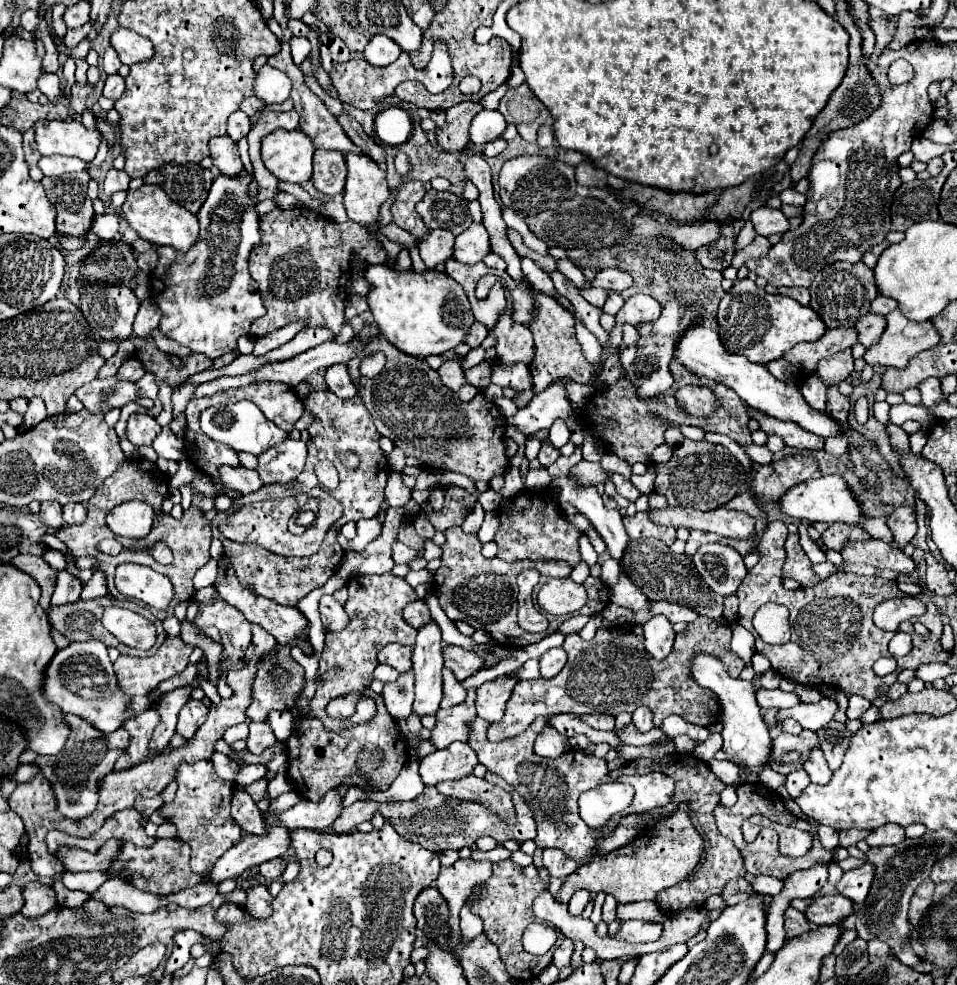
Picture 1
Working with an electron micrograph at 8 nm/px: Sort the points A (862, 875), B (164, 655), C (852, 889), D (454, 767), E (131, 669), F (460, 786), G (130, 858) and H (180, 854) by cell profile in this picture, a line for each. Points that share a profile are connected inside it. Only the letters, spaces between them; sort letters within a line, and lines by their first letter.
A C
B E
D
F
G H

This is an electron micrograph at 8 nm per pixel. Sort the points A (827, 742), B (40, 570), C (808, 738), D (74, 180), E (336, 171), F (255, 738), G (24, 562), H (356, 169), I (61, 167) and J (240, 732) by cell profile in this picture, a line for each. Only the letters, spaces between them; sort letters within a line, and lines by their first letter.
A
B G
C
D
E
F
H
I
J

